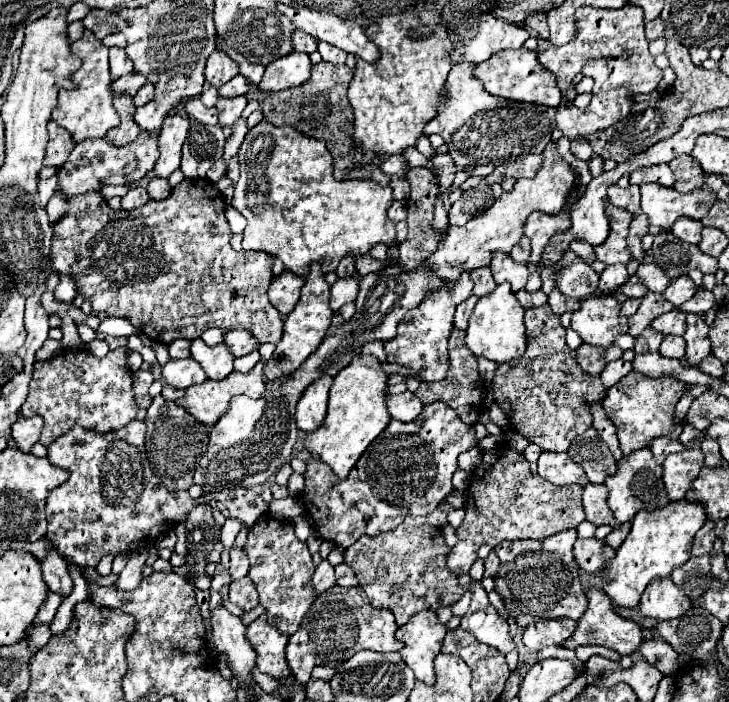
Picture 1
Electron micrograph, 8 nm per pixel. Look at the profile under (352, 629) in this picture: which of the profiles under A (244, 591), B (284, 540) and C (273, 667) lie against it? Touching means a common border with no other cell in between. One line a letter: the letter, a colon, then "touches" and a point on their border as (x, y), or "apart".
A: apart
B: touches (303, 617)
C: touches (286, 658)

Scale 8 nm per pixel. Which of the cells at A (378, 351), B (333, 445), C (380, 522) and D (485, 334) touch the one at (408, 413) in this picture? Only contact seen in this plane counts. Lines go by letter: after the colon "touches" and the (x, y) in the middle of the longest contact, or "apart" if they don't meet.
A: apart
B: touches (386, 407)
C: touches (409, 421)
D: apart

